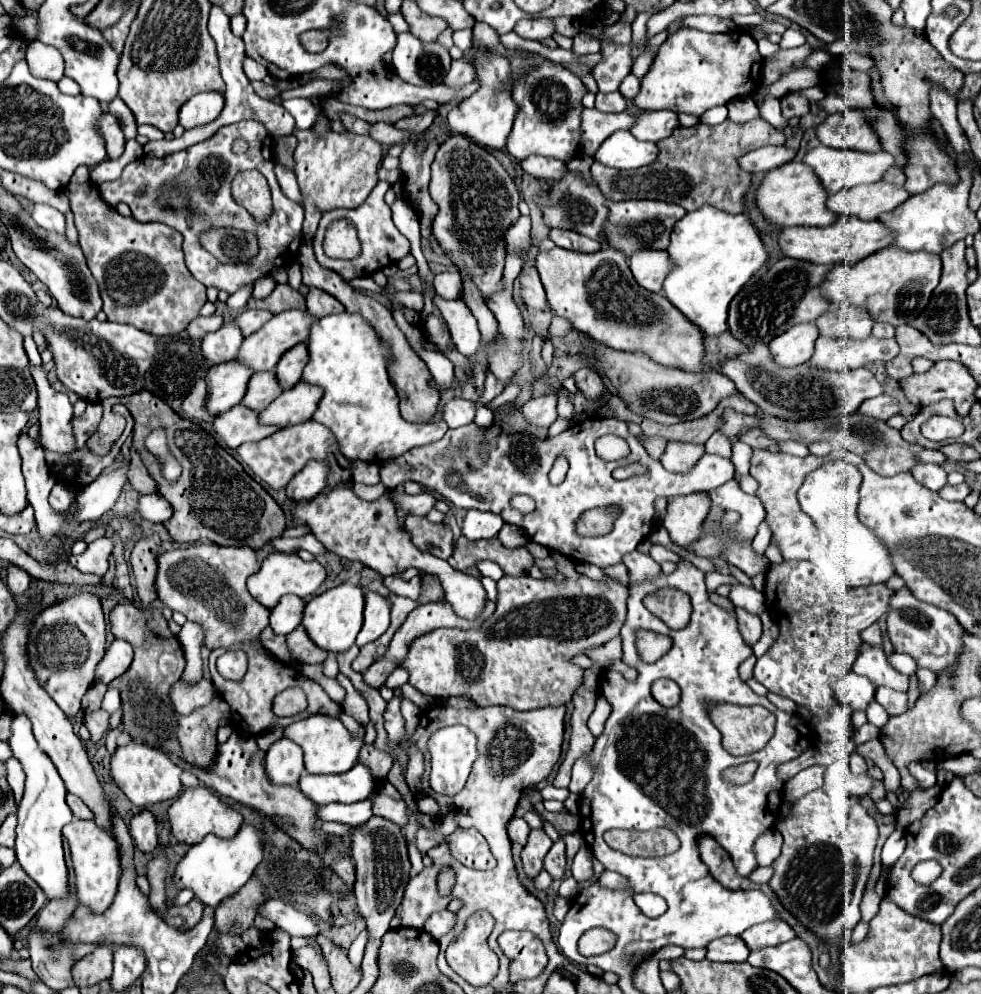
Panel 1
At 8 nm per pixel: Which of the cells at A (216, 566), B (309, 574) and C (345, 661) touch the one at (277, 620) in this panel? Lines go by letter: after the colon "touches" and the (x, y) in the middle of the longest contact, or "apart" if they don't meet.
A: touches (268, 617)
B: touches (287, 594)
C: apart

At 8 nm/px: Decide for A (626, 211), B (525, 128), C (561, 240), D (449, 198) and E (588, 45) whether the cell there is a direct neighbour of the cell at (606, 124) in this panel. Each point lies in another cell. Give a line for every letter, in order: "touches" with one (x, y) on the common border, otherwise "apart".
A: apart
B: touches (579, 130)
C: apart
D: apart
E: apart

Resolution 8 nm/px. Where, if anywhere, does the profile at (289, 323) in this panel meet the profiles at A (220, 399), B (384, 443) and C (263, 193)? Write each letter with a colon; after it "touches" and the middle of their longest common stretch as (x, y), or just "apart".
A: touches (244, 364)
B: touches (309, 330)
C: apart

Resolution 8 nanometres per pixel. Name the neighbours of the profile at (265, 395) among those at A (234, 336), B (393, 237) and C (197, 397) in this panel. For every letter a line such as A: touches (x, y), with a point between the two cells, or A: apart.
A: apart
B: apart
C: apart

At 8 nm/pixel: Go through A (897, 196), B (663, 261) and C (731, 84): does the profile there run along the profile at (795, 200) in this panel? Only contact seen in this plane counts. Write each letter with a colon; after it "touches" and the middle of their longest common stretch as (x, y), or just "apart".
A: touches (829, 208)
B: apart
C: apart

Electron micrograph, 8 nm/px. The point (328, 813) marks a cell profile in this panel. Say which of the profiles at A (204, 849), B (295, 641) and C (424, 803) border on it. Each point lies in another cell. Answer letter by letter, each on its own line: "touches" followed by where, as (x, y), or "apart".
A: apart
B: apart
C: apart

